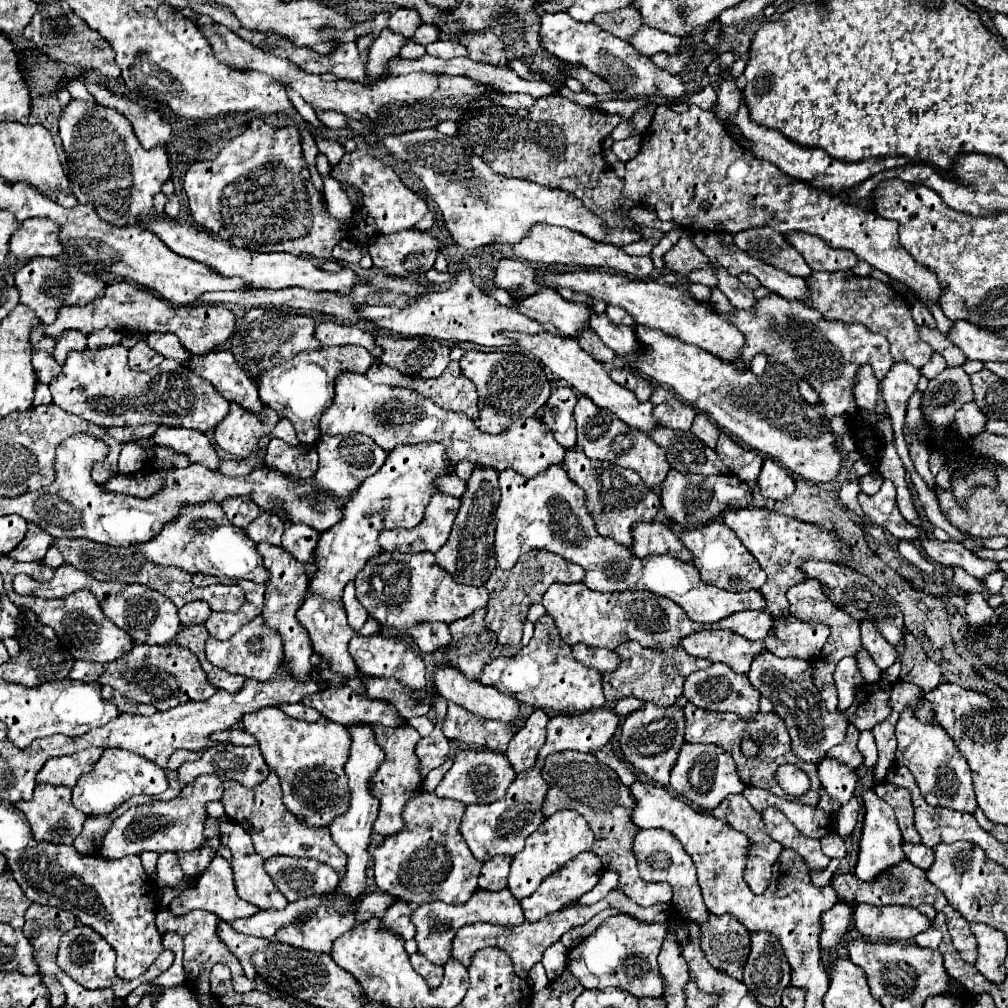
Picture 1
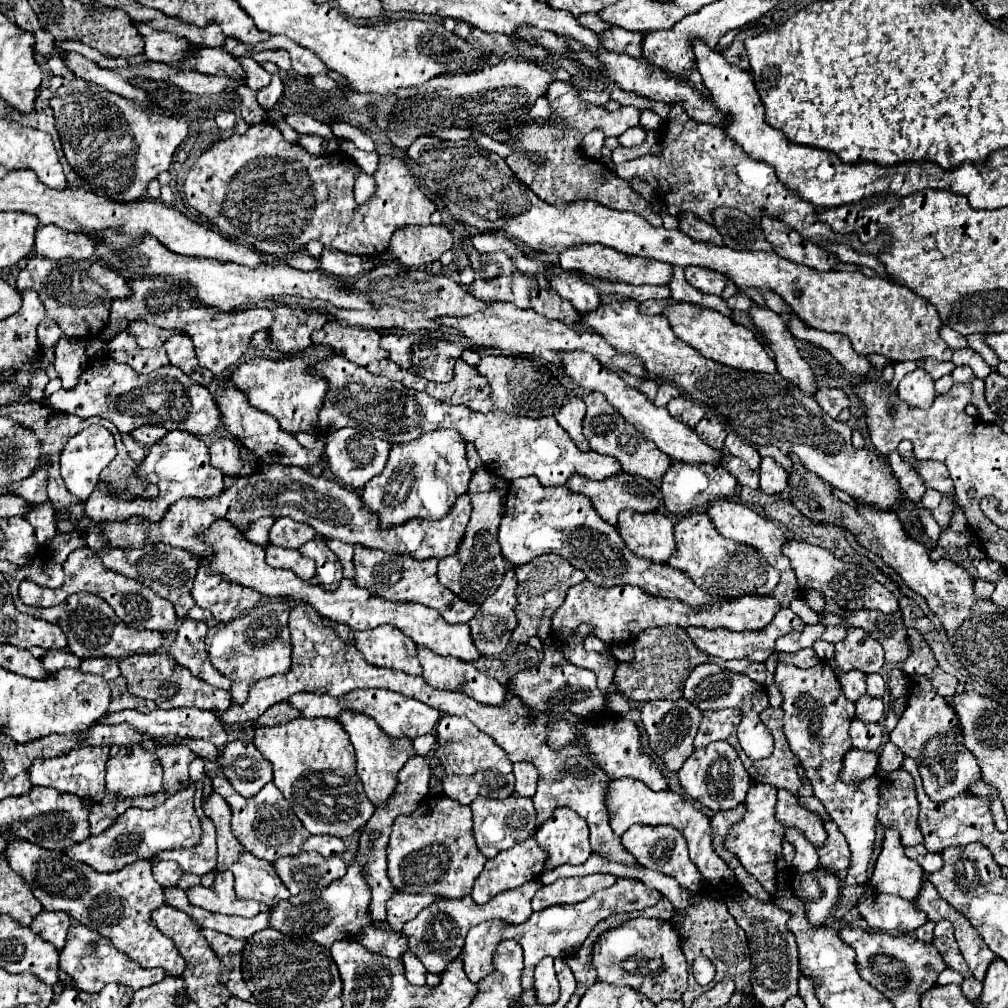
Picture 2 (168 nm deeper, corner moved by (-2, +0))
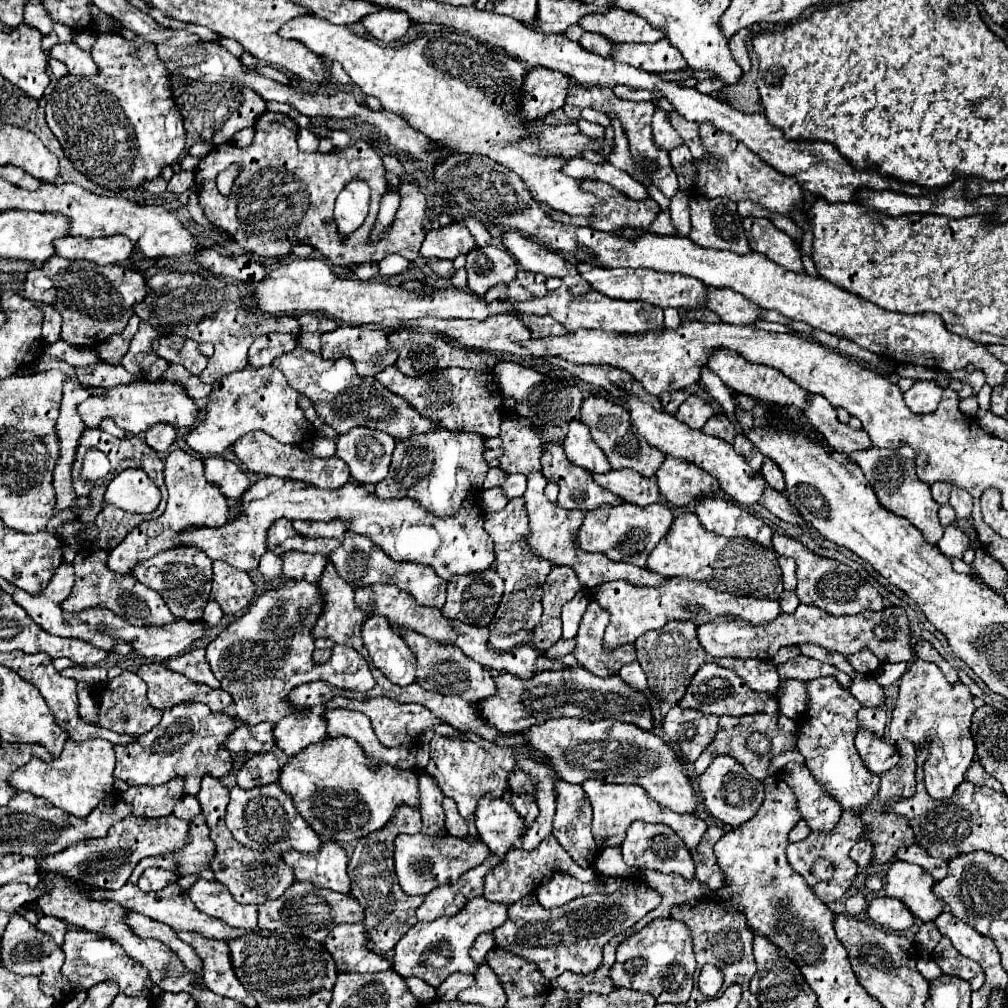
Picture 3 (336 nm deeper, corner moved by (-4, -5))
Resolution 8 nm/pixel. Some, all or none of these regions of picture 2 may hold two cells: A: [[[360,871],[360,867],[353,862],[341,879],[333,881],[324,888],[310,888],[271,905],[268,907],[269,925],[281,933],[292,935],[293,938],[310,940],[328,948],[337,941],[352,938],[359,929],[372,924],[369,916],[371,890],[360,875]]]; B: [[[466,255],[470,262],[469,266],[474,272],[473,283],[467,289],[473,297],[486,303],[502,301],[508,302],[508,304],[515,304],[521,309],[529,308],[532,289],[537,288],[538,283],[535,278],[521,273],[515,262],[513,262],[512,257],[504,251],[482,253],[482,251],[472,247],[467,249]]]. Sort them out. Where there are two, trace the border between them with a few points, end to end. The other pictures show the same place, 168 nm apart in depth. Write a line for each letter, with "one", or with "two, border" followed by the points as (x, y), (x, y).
A: one
B: one

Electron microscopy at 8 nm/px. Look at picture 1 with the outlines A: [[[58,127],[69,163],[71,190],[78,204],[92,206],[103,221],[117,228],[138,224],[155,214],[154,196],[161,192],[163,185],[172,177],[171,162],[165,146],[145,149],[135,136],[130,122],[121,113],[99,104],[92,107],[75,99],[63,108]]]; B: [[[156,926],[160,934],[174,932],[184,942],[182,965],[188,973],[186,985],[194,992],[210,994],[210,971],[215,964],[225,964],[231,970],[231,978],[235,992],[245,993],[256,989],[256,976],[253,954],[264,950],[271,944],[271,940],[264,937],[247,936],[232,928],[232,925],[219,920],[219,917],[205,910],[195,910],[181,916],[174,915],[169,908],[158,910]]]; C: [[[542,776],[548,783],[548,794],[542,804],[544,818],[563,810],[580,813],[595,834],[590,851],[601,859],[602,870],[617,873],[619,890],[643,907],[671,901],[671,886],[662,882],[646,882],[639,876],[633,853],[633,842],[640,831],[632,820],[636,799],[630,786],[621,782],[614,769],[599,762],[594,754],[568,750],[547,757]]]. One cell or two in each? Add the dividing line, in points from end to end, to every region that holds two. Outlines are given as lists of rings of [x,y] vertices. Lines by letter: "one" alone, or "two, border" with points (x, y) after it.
A: one
B: two, border (220, 921), (216, 927), (219, 939), (239, 961), (244, 973), (253, 979)
C: one

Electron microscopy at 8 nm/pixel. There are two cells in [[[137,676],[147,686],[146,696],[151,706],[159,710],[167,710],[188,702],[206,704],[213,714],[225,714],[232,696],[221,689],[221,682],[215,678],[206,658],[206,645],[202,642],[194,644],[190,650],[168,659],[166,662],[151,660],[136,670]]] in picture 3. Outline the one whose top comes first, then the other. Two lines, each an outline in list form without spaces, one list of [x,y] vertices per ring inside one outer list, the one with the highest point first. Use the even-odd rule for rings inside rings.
[[[202,642],[194,644],[190,650],[168,659],[168,668],[185,675],[191,682],[198,682],[213,689],[221,689],[221,682],[215,678],[206,658],[206,645]]]
[[[151,660],[142,664],[136,670],[137,676],[143,680],[144,685],[147,686],[146,696],[151,706],[159,710],[167,710],[178,706],[178,704],[185,704],[188,702],[199,702],[206,704],[210,708],[213,714],[225,714],[229,704],[232,703],[232,696],[228,694],[226,690],[213,689],[210,686],[204,684],[198,684],[198,682],[191,682],[189,678],[186,678],[183,674],[178,674],[168,668],[165,662],[158,660]]]

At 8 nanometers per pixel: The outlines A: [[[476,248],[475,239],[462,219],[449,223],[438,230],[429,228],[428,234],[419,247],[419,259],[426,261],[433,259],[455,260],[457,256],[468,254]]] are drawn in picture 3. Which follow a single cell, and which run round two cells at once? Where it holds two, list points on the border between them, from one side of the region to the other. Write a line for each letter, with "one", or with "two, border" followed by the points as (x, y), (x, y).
A: one

